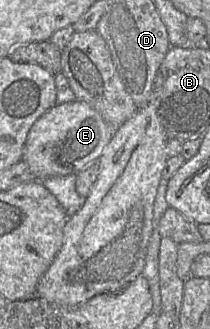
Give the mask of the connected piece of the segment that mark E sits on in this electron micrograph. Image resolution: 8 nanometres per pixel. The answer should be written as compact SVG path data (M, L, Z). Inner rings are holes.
M74 100L61 105L56 104L32 125L26 138L22 161L26 162L38 181L51 177L76 175L89 164L96 163L99 160L113 132L114 130L102 116L85 102Z

